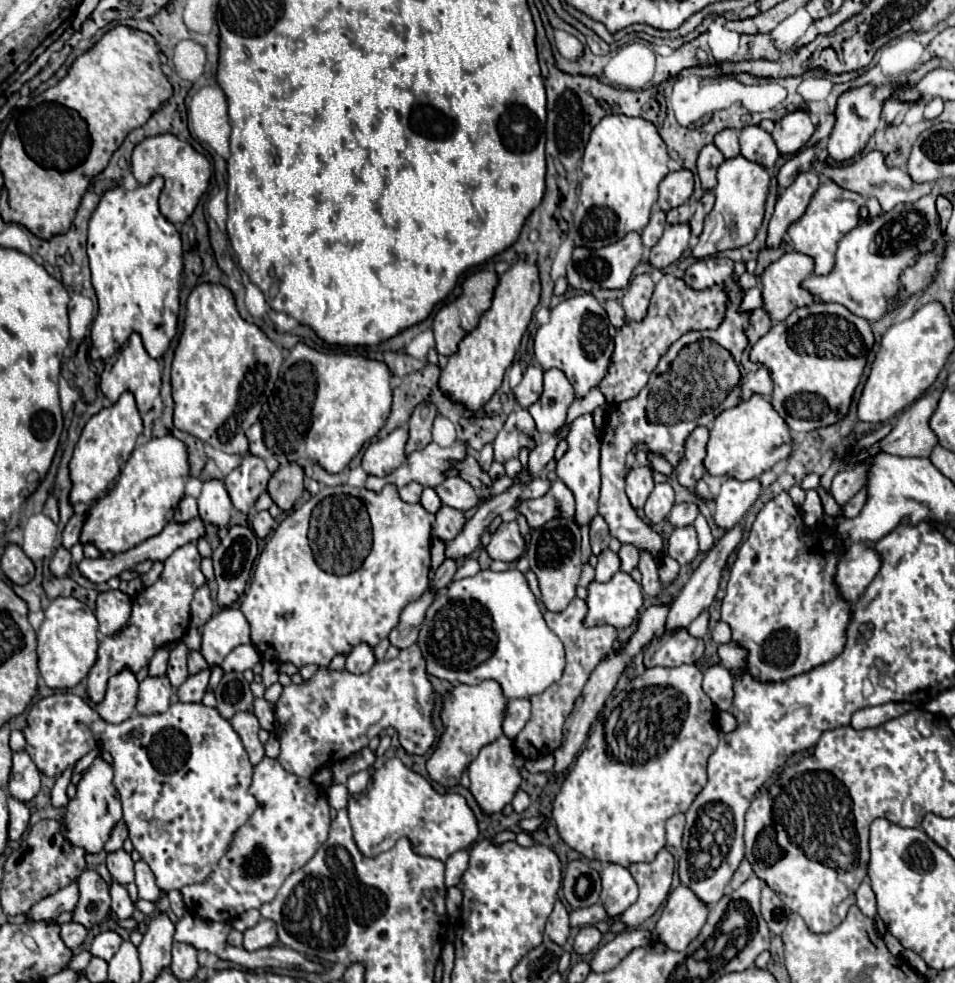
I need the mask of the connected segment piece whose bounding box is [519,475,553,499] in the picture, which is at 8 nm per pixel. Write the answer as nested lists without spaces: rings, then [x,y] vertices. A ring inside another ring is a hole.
[[[545,475],[535,477],[535,479],[523,489],[523,493],[521,493],[519,499],[535,499],[535,497],[543,497],[543,495],[551,489],[551,483],[553,483],[553,481],[549,481]]]

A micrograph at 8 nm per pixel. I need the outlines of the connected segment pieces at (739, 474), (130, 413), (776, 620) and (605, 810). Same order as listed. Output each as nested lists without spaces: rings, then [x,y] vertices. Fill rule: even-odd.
[[[753,395],[751,399],[725,409],[713,425],[707,443],[705,469],[709,475],[727,475],[739,481],[757,479],[763,471],[769,471],[775,463],[791,457],[791,429],[783,417],[773,409],[773,405],[763,399],[763,395]]]
[[[123,393],[115,405],[111,405],[109,409],[101,409],[97,415],[93,415],[87,421],[75,445],[73,457],[69,461],[69,477],[71,477],[69,503],[71,505],[77,505],[77,503],[89,505],[107,491],[107,487],[119,475],[123,461],[133,451],[141,431],[143,431],[143,421],[139,417],[139,411],[135,407],[135,397],[131,393]]]
[[[783,491],[757,513],[749,537],[737,551],[721,603],[721,621],[731,627],[733,641],[747,651],[747,669],[759,681],[785,681],[813,669],[813,665],[831,661],[845,647],[845,629],[851,621],[853,603],[843,599],[835,585],[839,553],[825,553],[821,539],[819,531],[805,527],[799,507]]]
[[[695,665],[673,669],[649,667],[605,703],[593,723],[585,749],[579,753],[553,801],[553,819],[559,835],[571,849],[583,853],[587,859],[629,867],[631,863],[653,861],[665,847],[665,821],[677,813],[685,813],[693,797],[703,789],[707,757],[719,741],[715,707],[703,693],[701,679],[703,675]]]

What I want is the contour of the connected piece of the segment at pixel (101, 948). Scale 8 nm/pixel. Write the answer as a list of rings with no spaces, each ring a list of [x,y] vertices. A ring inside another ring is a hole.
[[[105,931],[105,933],[99,933],[99,935],[93,939],[93,943],[91,943],[91,953],[93,953],[95,957],[101,957],[101,959],[109,961],[109,959],[117,953],[117,949],[121,947],[121,943],[123,943],[121,935],[117,935],[115,931]]]

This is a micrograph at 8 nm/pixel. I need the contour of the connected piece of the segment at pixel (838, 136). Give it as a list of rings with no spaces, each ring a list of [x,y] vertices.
[[[883,85],[883,87],[859,87],[859,89],[851,89],[845,95],[839,97],[837,103],[837,123],[829,135],[827,141],[827,153],[833,161],[843,163],[849,161],[853,155],[861,153],[869,141],[869,137],[875,133],[879,121],[881,121],[881,101],[885,101],[885,97],[891,97],[891,87]]]

